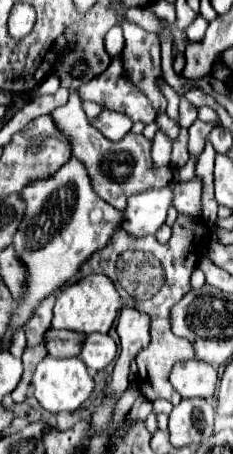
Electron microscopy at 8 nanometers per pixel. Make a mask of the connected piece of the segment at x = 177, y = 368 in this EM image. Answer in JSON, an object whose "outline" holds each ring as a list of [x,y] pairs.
{"outline":[[[198,357],[178,361],[170,373],[170,383],[182,397],[212,397],[216,379],[216,369],[210,363],[200,361]]]}

